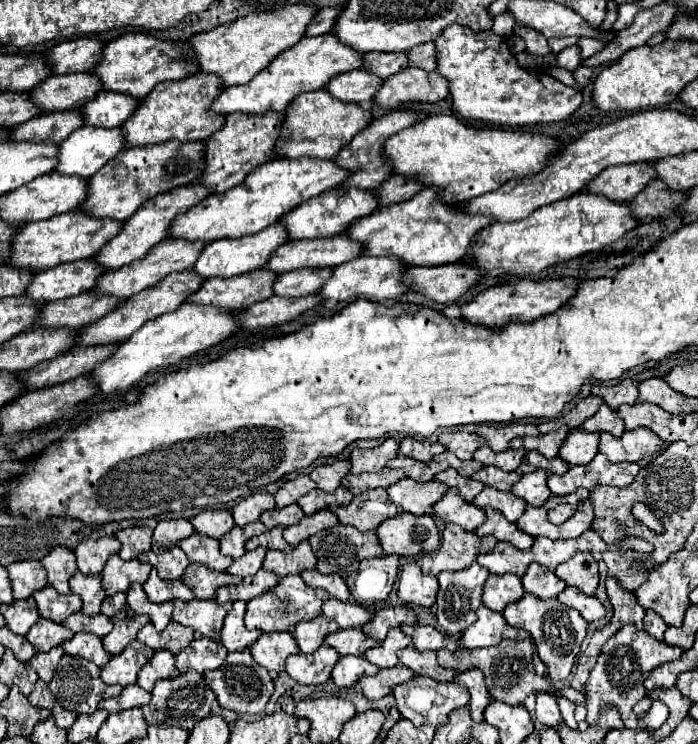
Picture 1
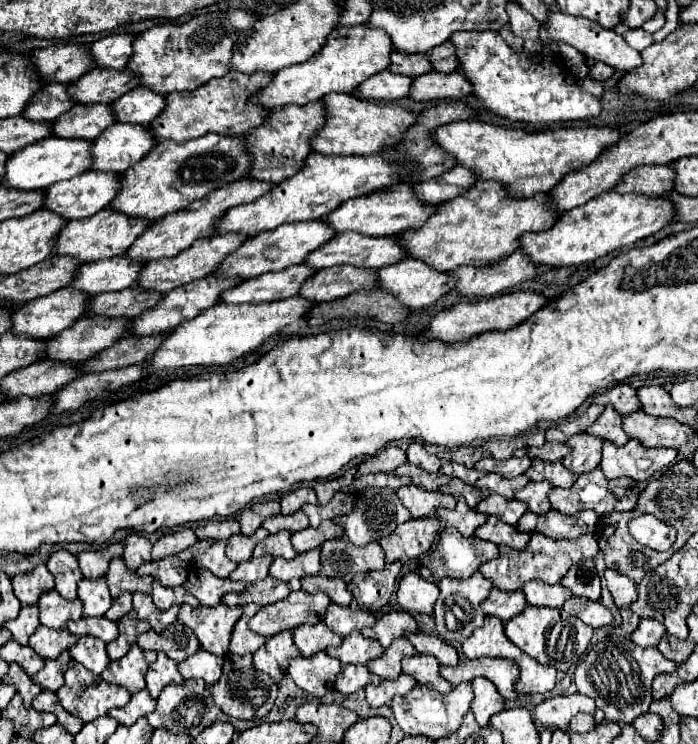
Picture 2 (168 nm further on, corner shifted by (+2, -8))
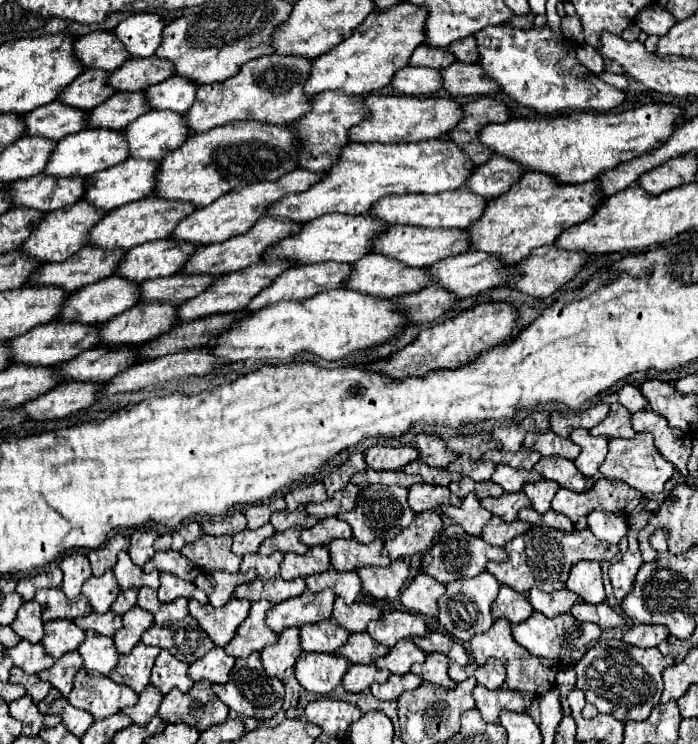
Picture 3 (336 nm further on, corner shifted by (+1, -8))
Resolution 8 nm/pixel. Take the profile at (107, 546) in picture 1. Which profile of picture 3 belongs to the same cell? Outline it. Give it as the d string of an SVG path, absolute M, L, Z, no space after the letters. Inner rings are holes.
M116 534L116 536L110 538L104 546L92 550L92 552L88 554L88 560L90 560L90 564L92 564L92 574L94 574L94 576L102 576L104 570L114 568L116 560L118 560L118 552L128 550L128 546L130 546L128 538L124 538L122 534Z

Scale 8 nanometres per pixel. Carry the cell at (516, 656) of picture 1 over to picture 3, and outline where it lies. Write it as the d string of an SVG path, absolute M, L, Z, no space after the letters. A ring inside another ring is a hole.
M490 660L484 666L476 666L472 670L472 674L478 680L478 684L488 688L488 690L502 688L502 684L506 680L506 668L504 668L504 664L500 660Z

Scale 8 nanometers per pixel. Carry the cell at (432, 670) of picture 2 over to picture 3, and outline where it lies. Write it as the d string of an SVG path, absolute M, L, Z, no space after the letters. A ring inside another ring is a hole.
M428 654L426 662L422 664L414 664L412 672L420 674L426 682L444 686L444 688L454 688L456 682L450 680L448 676L448 656L444 654Z

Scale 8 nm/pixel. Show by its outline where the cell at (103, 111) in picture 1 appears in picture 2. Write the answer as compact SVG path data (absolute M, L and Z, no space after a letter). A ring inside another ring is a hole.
M133 88L111 102L111 108L117 122L149 124L163 110L163 100L165 96L155 96L155 92L147 92L147 88Z

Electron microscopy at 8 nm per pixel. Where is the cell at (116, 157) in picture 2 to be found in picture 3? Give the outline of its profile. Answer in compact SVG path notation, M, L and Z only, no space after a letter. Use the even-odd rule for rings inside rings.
M150 110L136 118L124 132L128 136L130 156L144 160L162 160L190 136L184 114L172 110Z

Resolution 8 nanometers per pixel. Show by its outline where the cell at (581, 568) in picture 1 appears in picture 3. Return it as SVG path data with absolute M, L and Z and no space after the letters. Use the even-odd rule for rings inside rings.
M580 562L572 566L566 588L582 596L582 600L588 604L600 604L606 600L604 586L602 586L602 572L600 572L598 562Z

